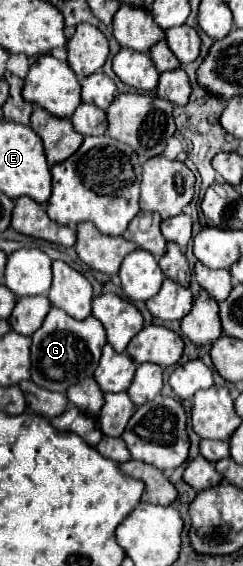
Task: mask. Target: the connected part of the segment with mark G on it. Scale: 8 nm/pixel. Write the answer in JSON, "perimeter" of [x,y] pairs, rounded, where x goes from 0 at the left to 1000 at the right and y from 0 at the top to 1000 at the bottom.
{"perimeter":[[[214,544],[156,587],[132,594],[132,671],[214,693],[272,693],[296,678],[387,661],[420,615],[436,608],[428,576],[362,558],[354,565],[313,565],[263,548]]]}

